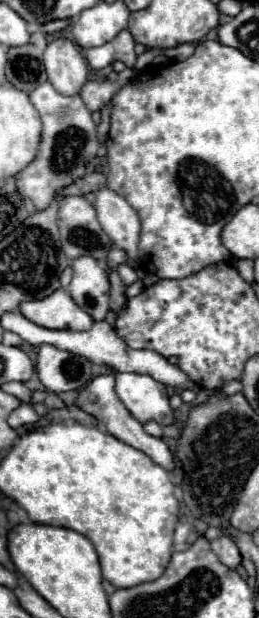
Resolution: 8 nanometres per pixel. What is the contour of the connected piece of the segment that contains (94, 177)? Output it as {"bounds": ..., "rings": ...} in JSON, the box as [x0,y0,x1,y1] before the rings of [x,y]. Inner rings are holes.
{"bounds":[82,172,106,196],"rings":[[[90,172],[84,176],[84,184],[82,184],[82,196],[88,192],[98,190],[98,186],[106,184],[106,176],[102,172]]]}

